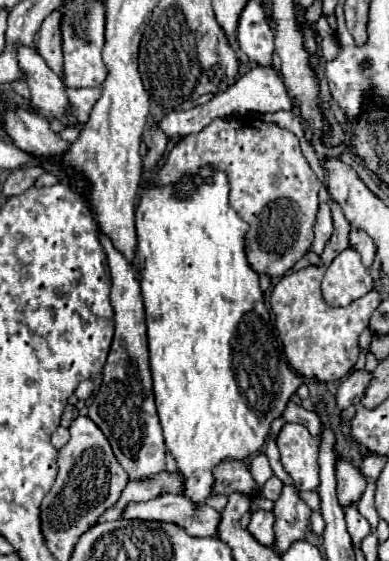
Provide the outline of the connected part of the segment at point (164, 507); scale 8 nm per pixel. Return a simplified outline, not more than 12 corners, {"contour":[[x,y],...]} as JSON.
{"contour":[[185,496],[131,502],[123,518],[173,522],[217,536],[219,512]]}

